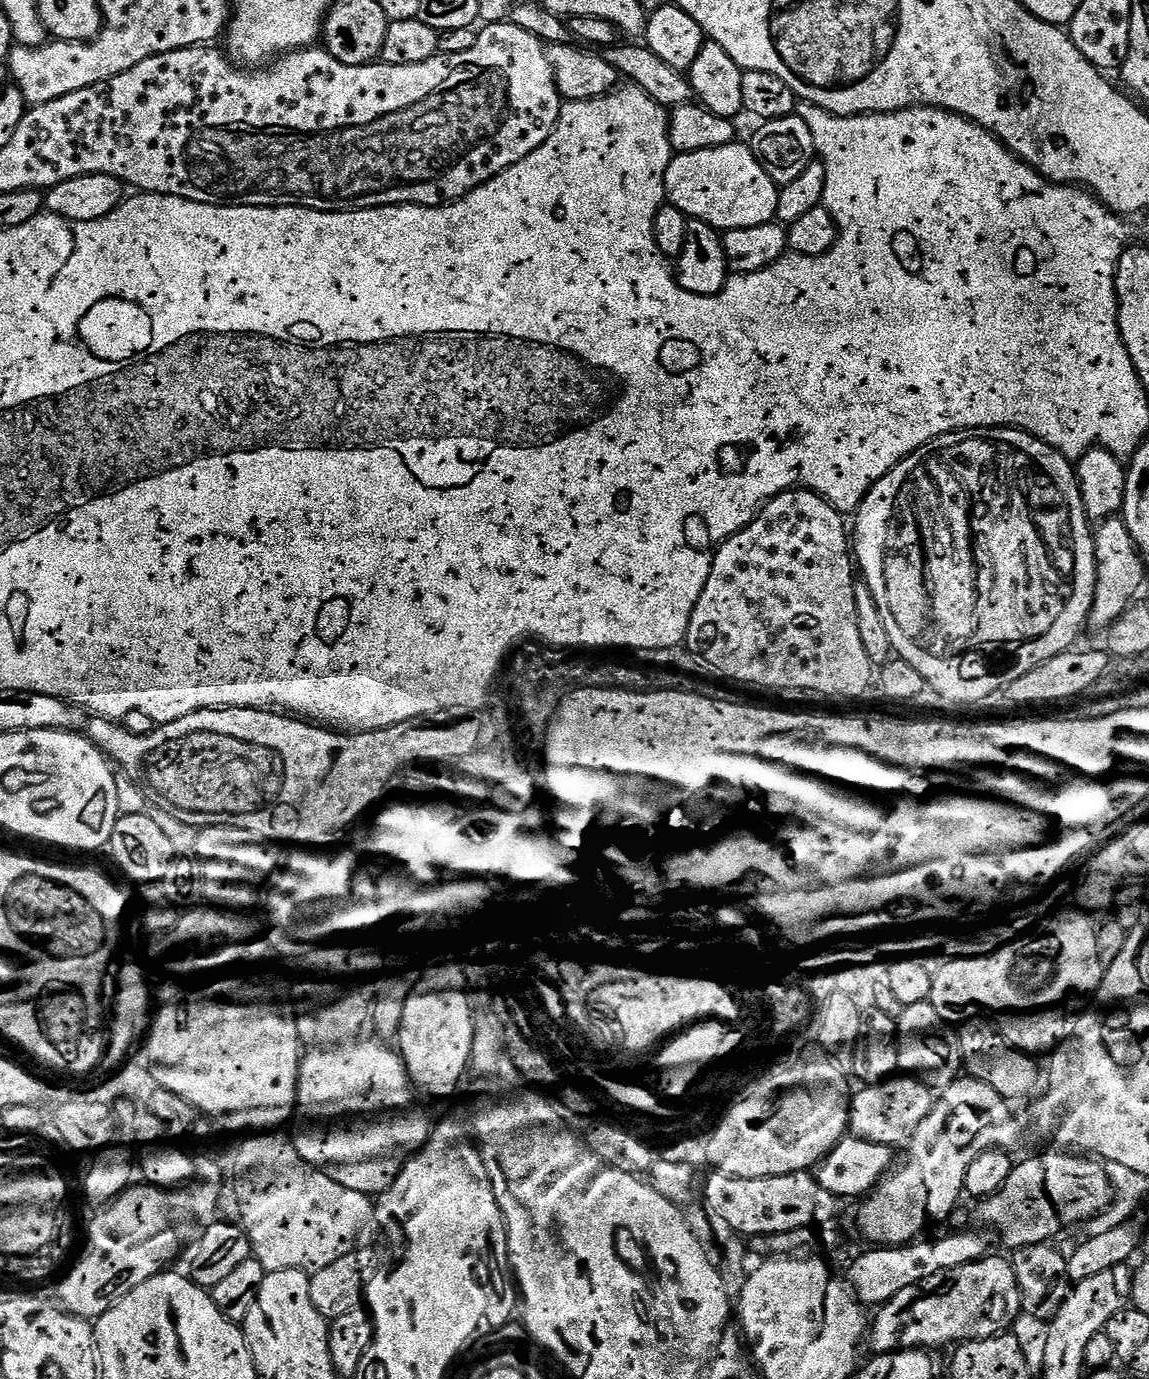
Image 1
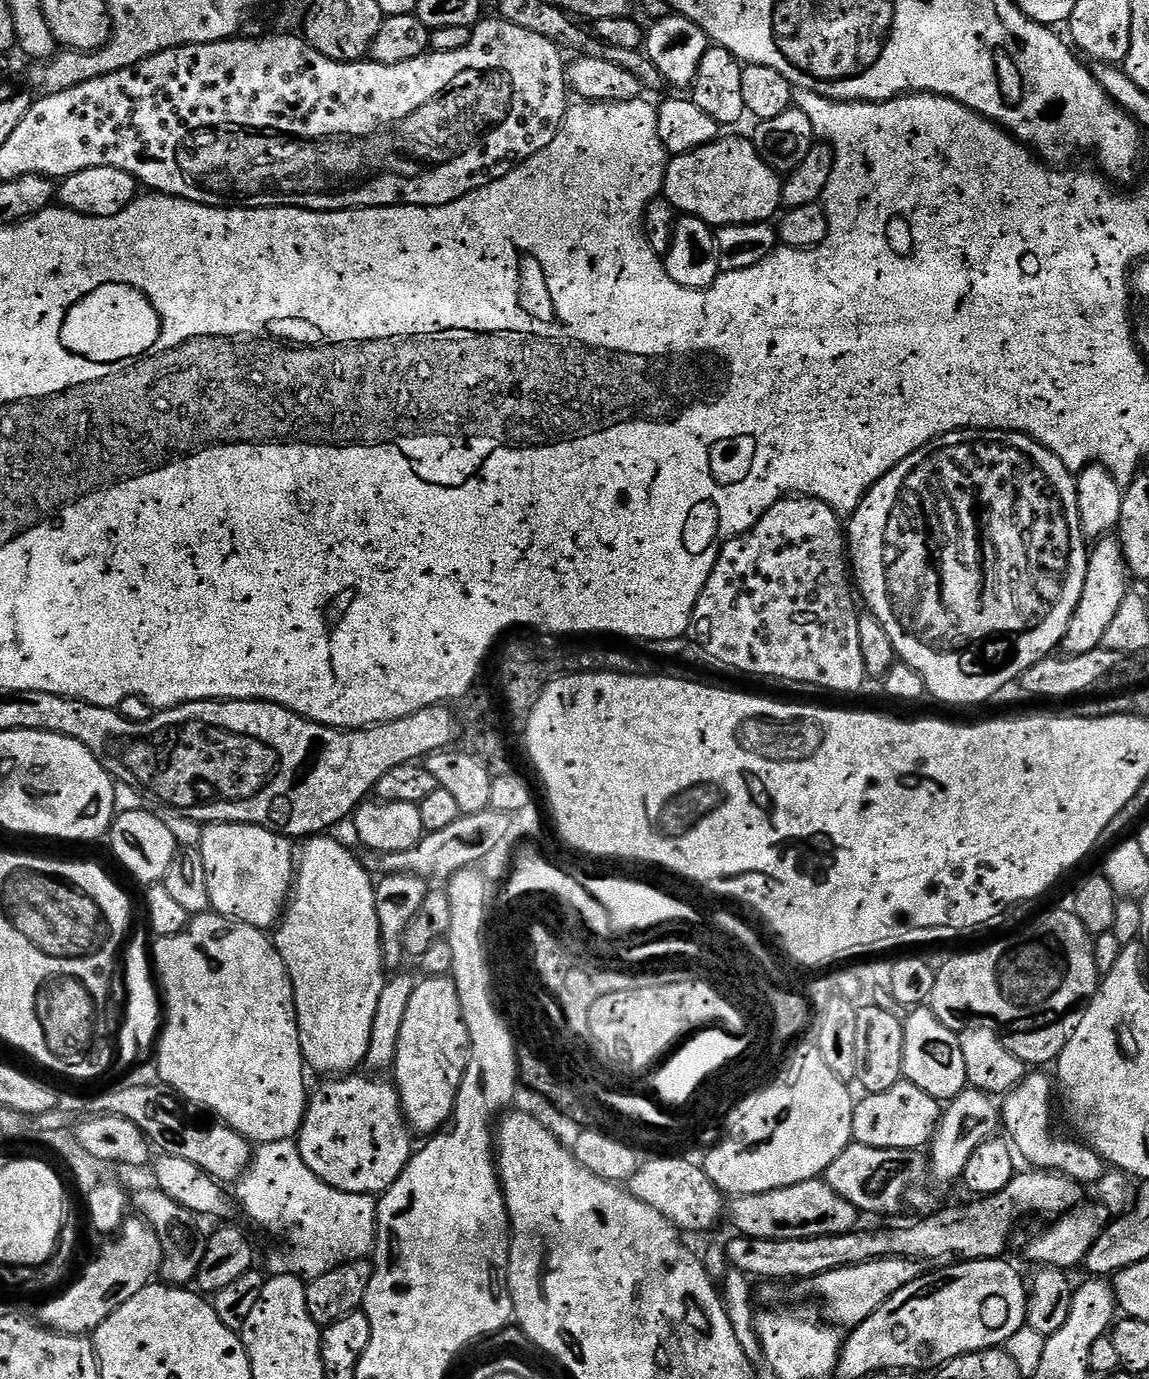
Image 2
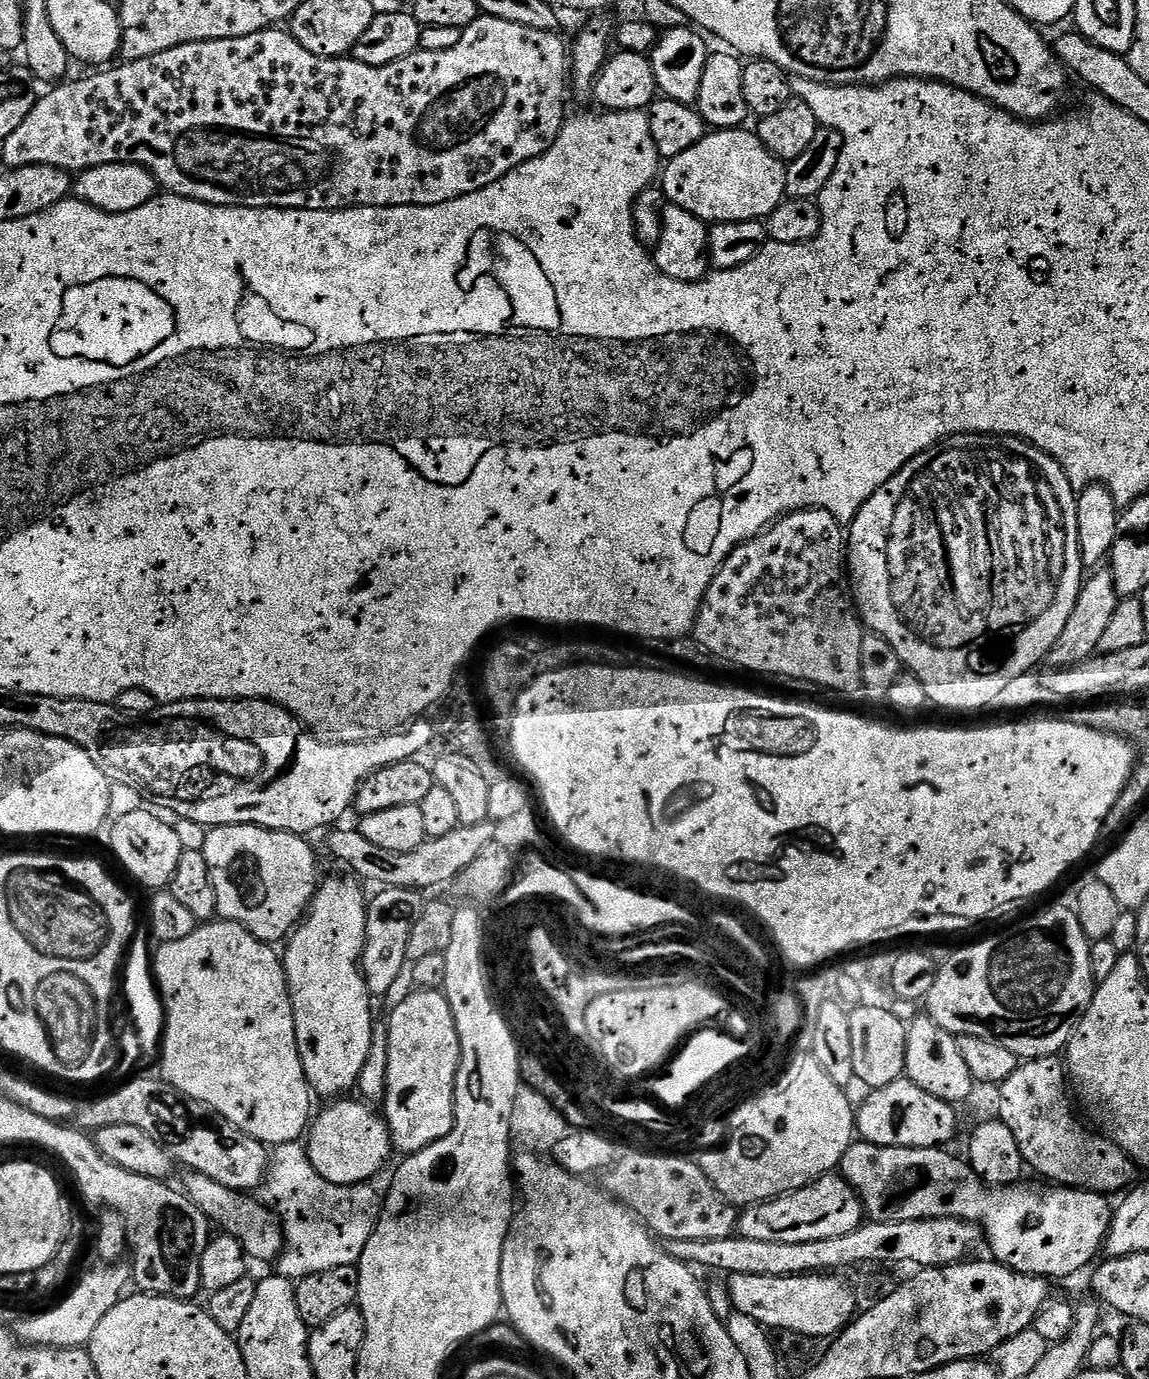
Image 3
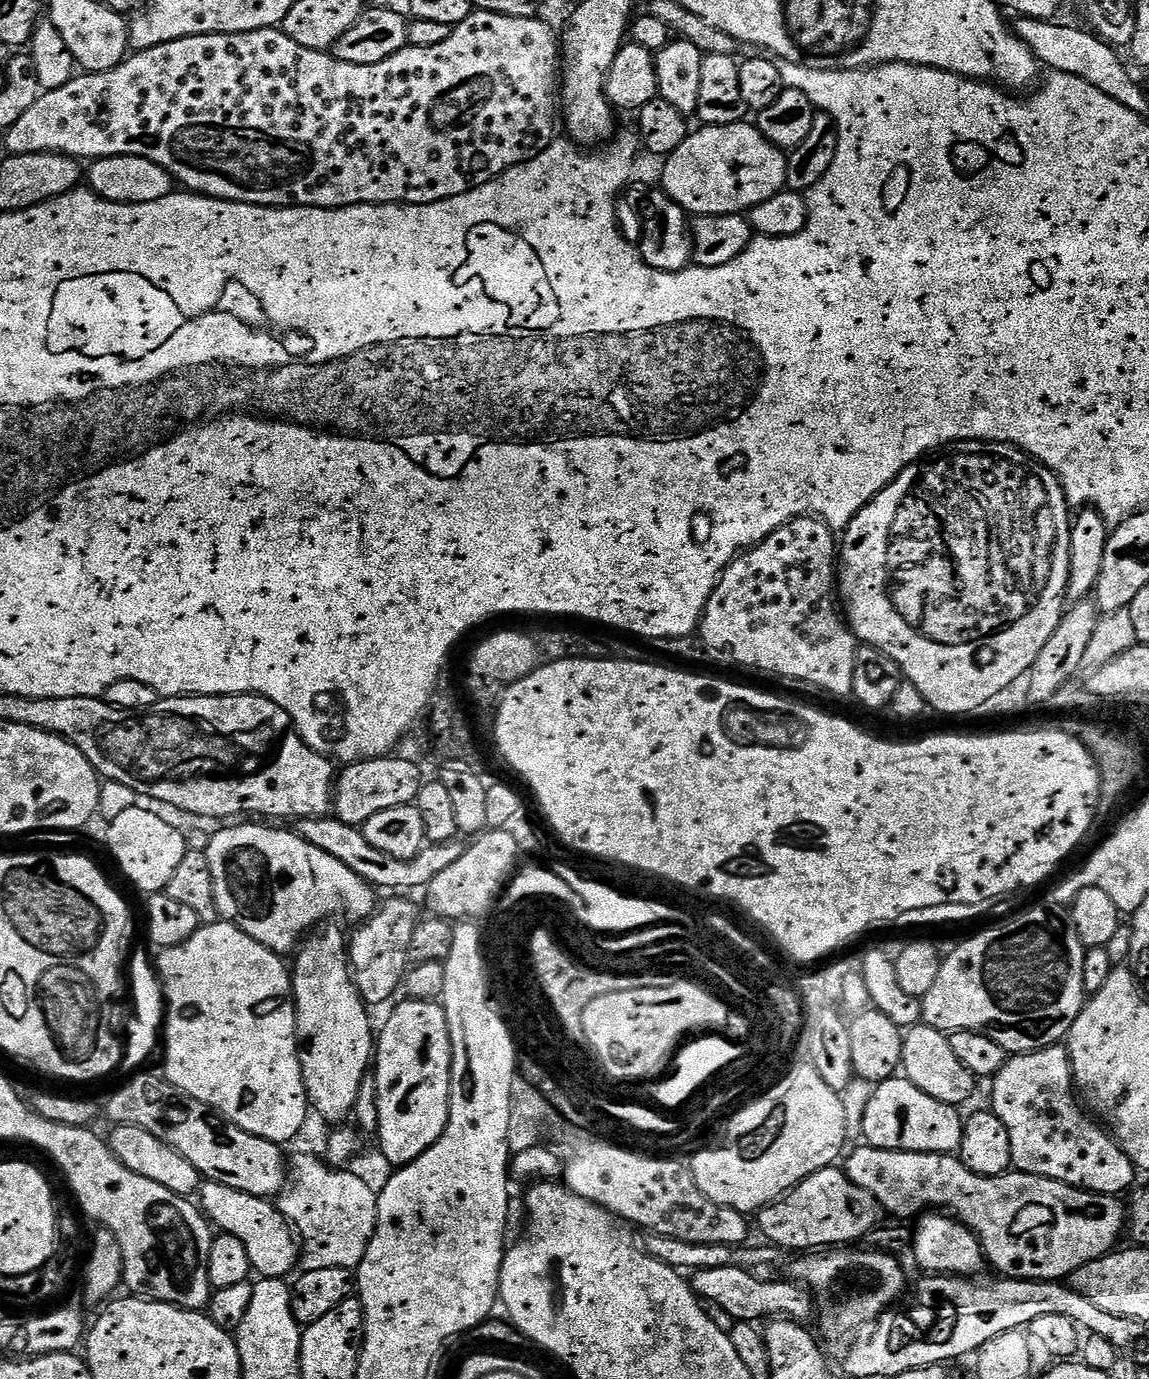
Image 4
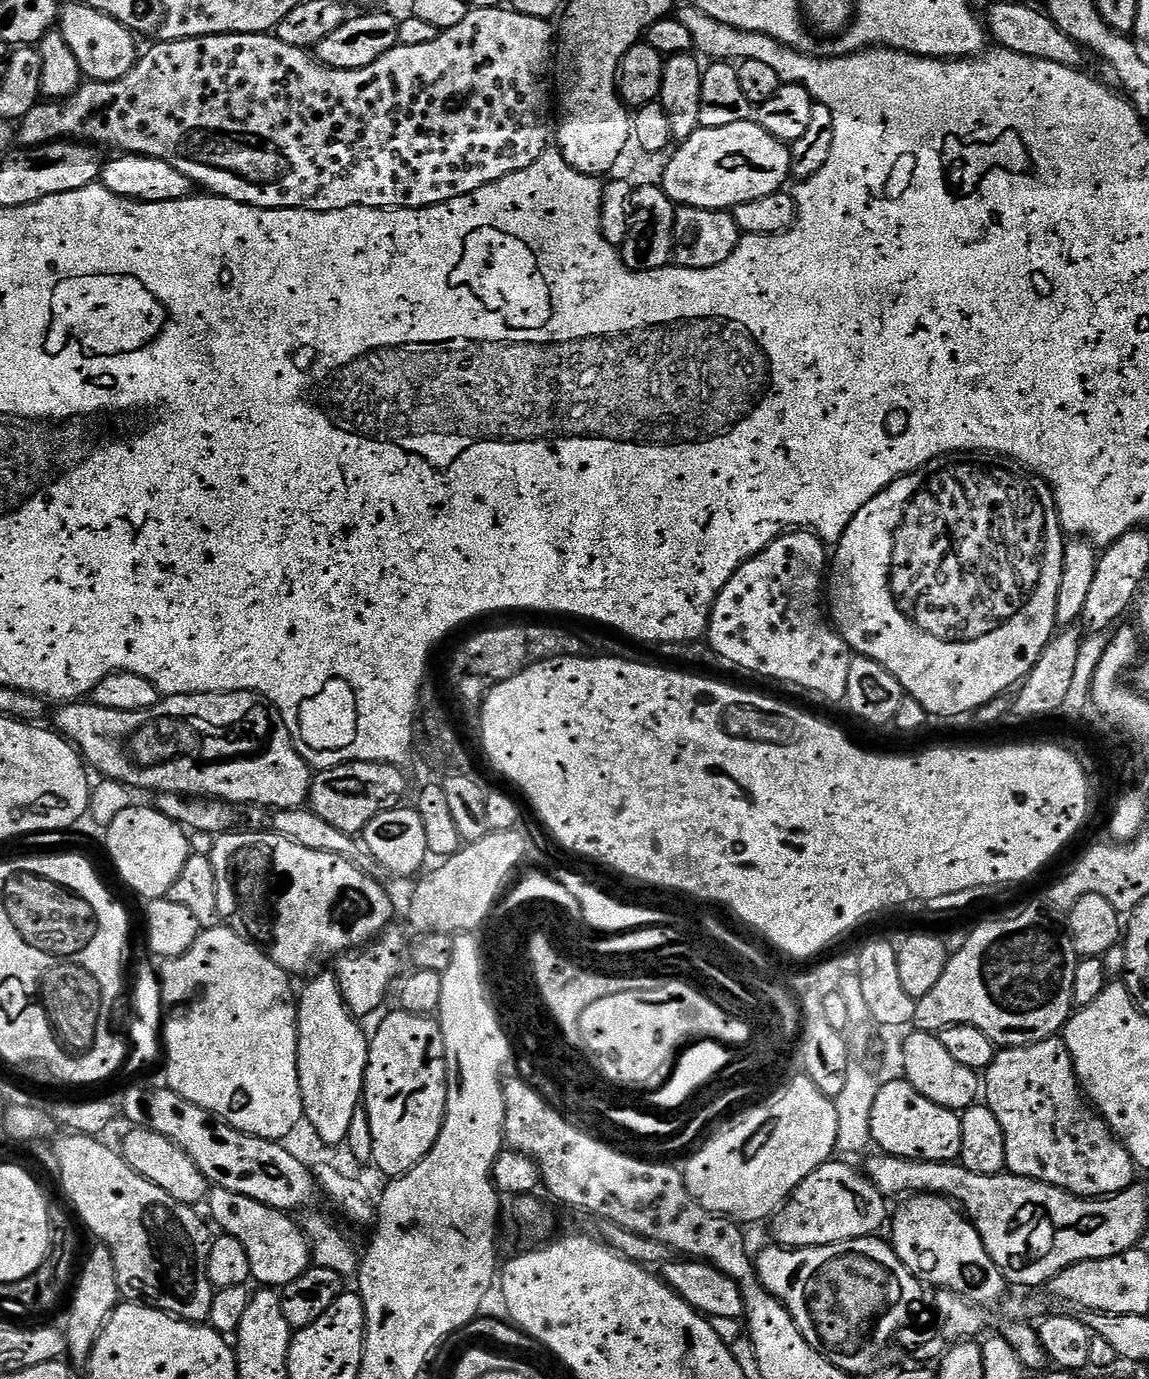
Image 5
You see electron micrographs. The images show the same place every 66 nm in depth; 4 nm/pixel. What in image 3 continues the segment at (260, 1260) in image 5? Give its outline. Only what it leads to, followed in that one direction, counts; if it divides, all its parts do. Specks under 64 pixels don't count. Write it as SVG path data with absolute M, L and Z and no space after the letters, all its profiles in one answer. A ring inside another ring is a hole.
M189 1171L188 1177L184 1180L182 1185L182 1191L185 1196L191 1200L192 1204L199 1212L201 1212L205 1218L213 1225L216 1224L221 1233L232 1236L238 1243L244 1247L245 1252L253 1261L256 1260L269 1260L269 1262L275 1261L279 1257L280 1253L284 1251L285 1239L284 1230L280 1226L279 1220L276 1219L276 1215L273 1212L268 1211L264 1207L263 1203L259 1199L253 1198L251 1195L243 1192L236 1192L233 1188L227 1188L222 1186L222 1182L214 1182L214 1178L206 1178L206 1174L201 1172Z

